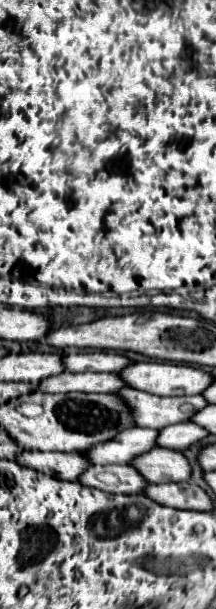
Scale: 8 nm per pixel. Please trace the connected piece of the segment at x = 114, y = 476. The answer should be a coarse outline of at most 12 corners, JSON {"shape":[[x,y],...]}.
{"shape":[[92,465],[78,481],[124,495],[150,485],[132,465]]}

